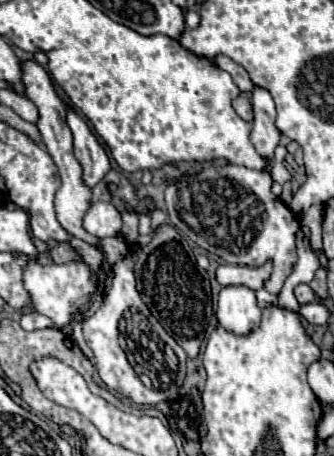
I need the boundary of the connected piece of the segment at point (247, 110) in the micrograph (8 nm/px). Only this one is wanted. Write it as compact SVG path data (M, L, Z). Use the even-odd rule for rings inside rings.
M239 95L235 101L233 101L233 109L237 111L237 115L243 119L243 121L253 121L253 109L251 109L251 101L245 97L245 95Z

